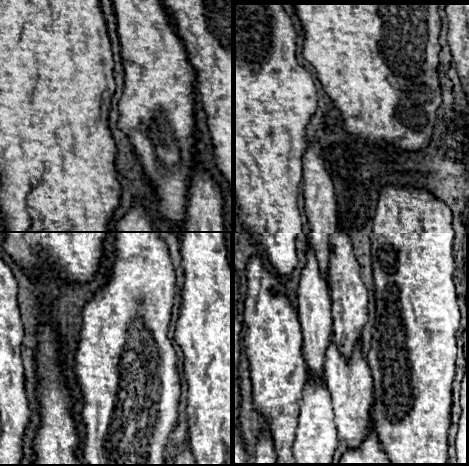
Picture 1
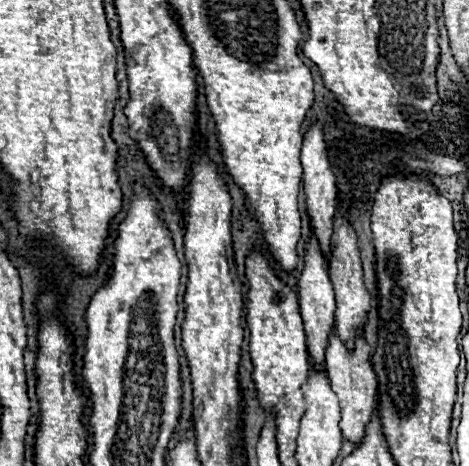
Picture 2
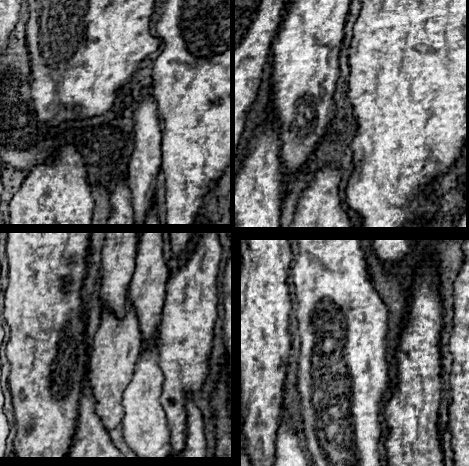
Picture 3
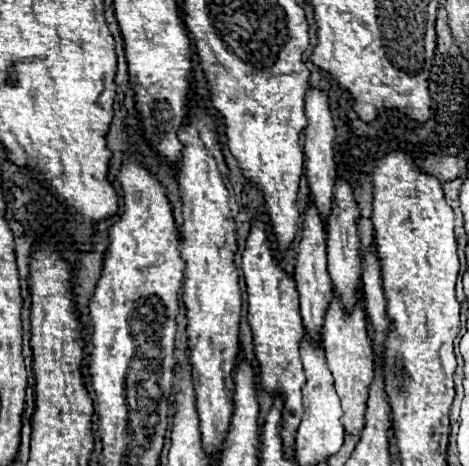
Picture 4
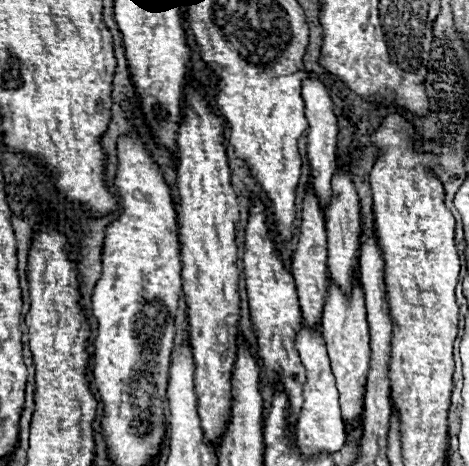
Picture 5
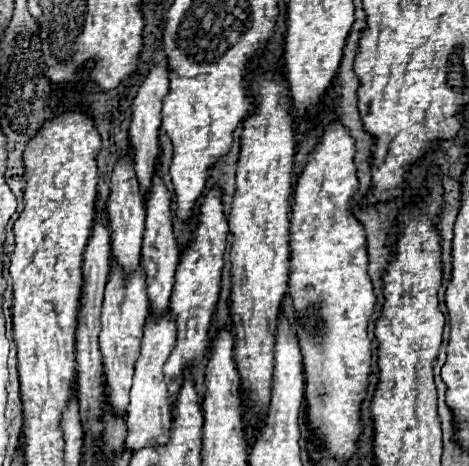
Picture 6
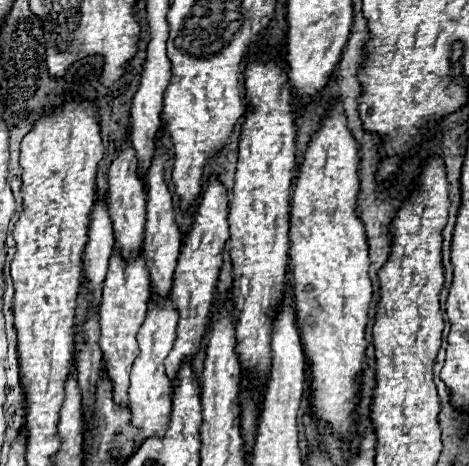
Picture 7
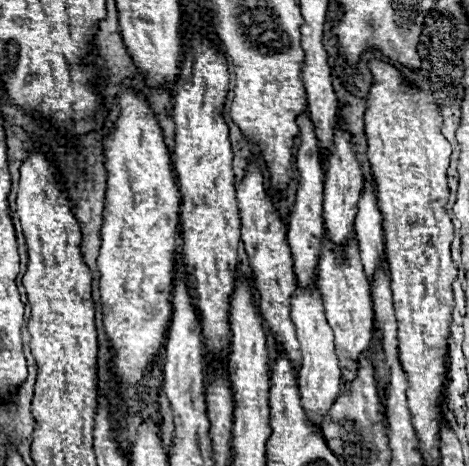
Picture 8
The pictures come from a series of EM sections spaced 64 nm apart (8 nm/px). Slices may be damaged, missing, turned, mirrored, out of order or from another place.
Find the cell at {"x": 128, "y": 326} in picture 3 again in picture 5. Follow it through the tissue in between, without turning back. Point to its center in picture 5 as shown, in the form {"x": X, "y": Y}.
{"x": 344, "y": 326}

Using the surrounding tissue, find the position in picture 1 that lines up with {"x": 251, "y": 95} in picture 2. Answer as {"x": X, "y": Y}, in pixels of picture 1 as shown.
{"x": 252, "y": 100}

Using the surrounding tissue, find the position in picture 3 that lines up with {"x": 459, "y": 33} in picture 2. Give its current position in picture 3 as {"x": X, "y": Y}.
{"x": 4, "y": 24}

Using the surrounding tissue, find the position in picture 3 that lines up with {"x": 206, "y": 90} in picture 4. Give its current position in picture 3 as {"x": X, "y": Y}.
{"x": 259, "y": 84}

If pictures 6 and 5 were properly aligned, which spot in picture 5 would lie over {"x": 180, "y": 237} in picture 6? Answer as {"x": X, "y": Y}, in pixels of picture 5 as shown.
{"x": 288, "y": 237}

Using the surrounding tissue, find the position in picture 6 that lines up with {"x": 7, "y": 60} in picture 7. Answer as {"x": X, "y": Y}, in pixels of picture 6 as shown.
{"x": 7, "y": 60}

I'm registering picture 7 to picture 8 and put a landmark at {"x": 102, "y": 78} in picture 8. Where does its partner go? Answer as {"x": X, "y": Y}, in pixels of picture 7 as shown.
{"x": 366, "y": 78}

